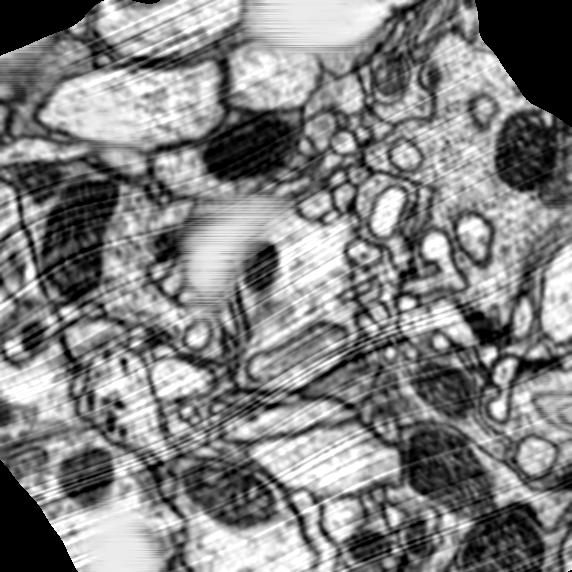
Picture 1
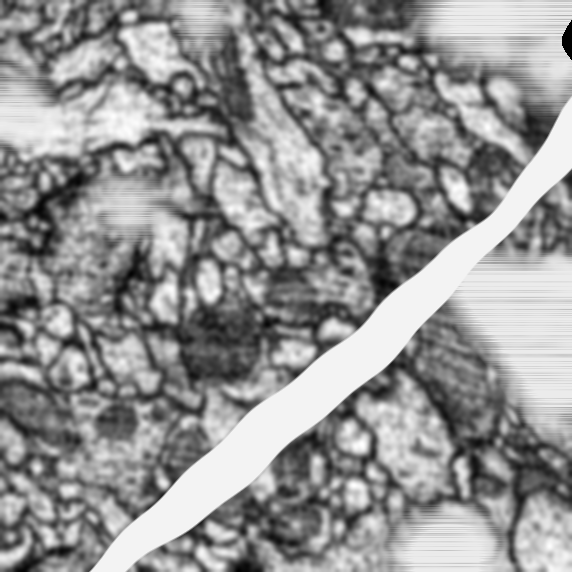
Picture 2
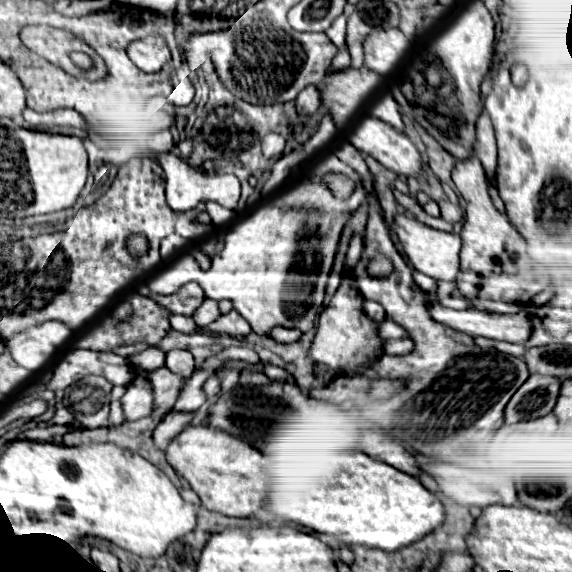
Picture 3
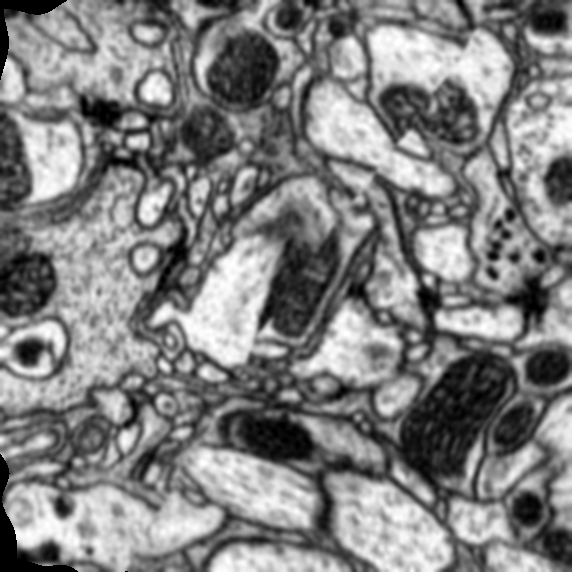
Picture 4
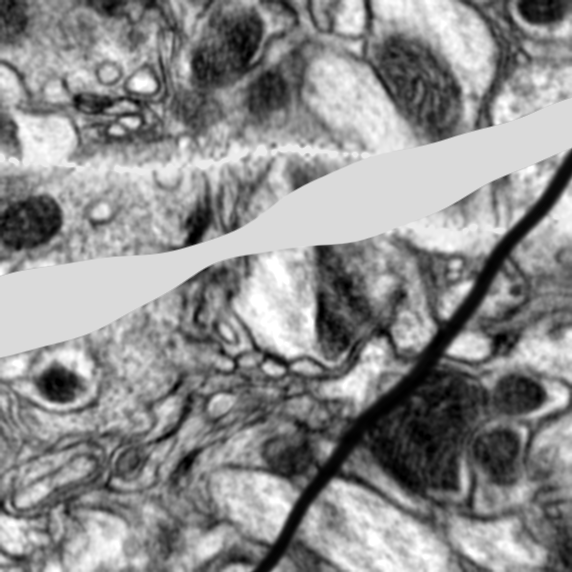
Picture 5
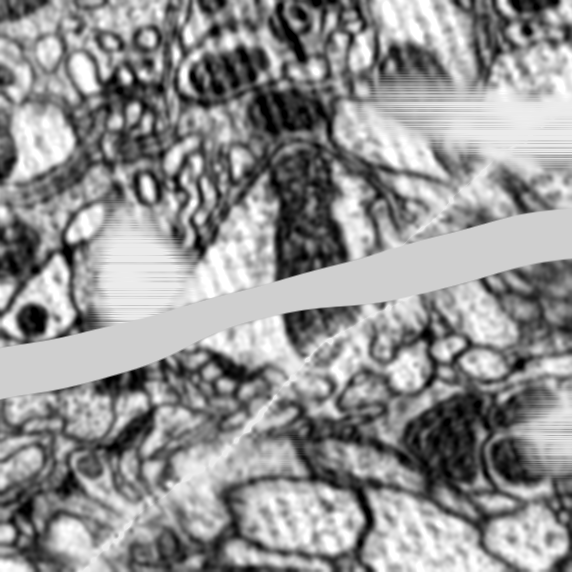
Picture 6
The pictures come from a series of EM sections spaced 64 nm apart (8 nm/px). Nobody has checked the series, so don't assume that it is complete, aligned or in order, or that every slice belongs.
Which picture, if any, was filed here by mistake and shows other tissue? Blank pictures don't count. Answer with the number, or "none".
2

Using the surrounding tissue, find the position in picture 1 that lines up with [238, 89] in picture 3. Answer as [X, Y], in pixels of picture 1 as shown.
[449, 429]

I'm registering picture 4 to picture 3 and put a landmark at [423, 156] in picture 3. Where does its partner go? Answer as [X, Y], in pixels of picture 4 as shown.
[435, 169]

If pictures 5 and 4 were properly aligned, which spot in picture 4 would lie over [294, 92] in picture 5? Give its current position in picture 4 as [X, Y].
[301, 129]

